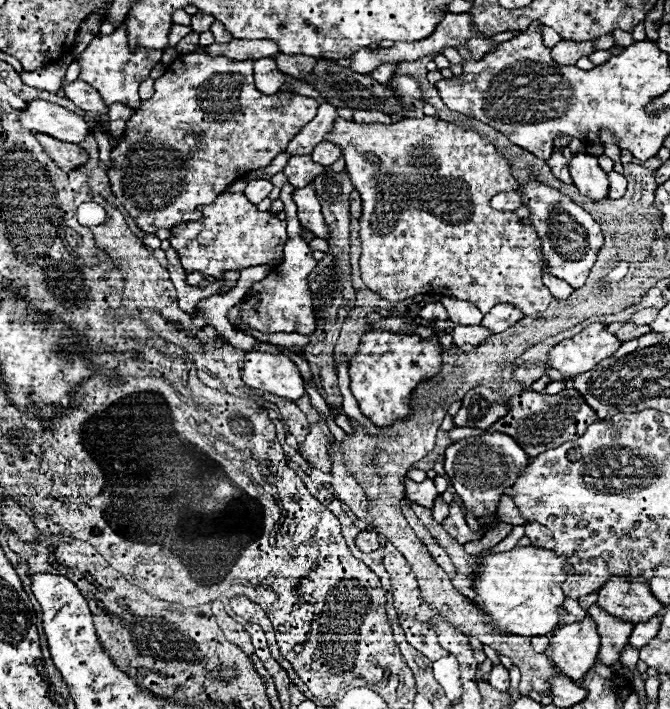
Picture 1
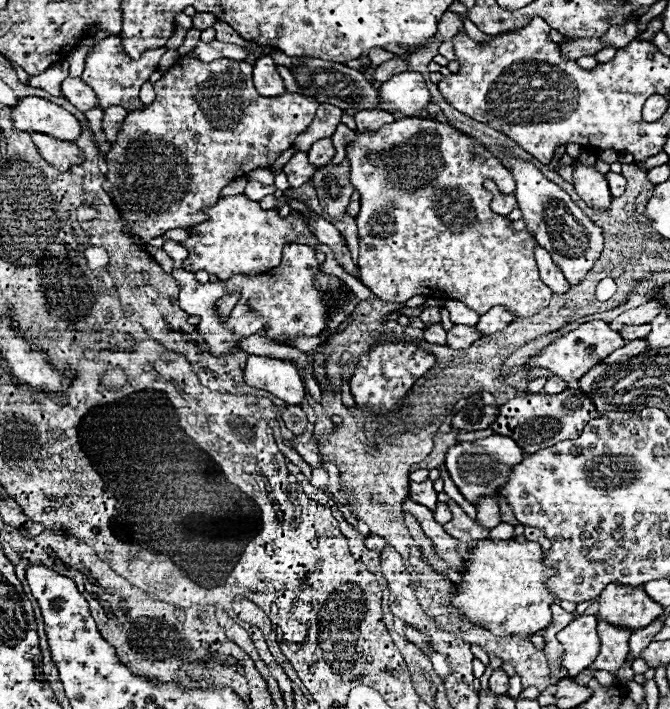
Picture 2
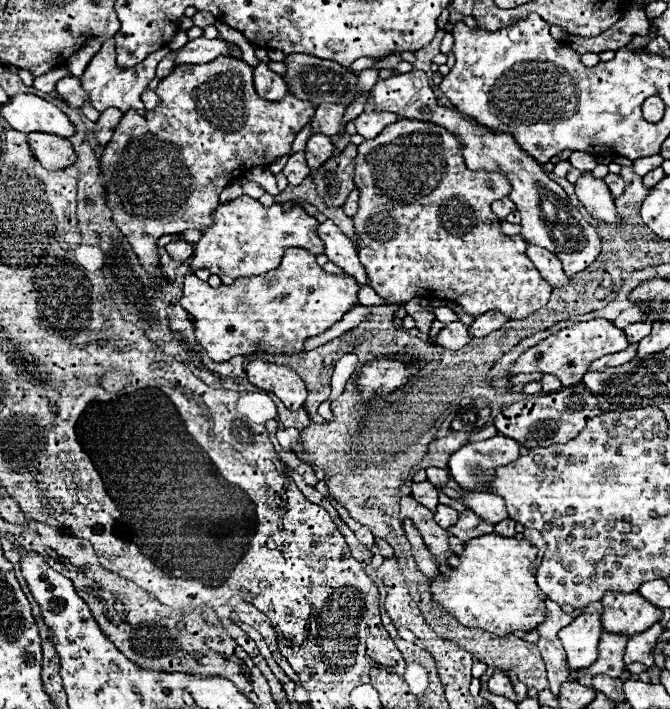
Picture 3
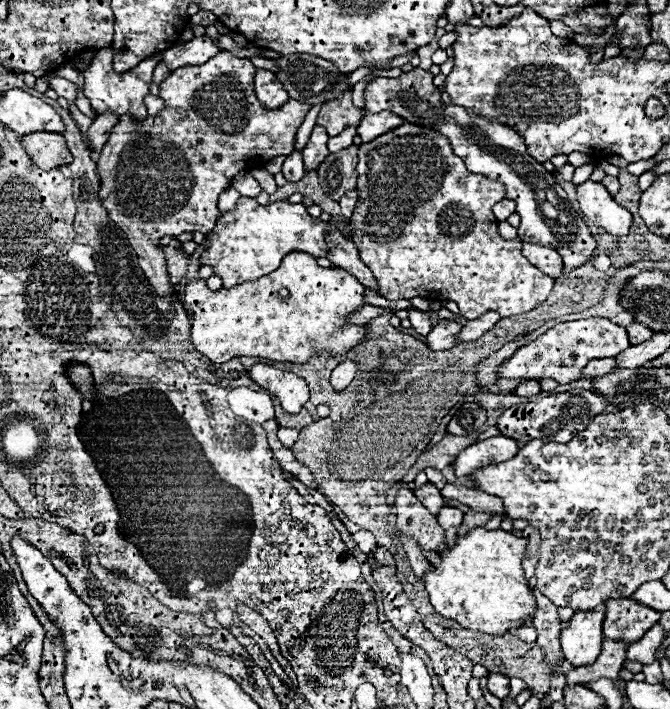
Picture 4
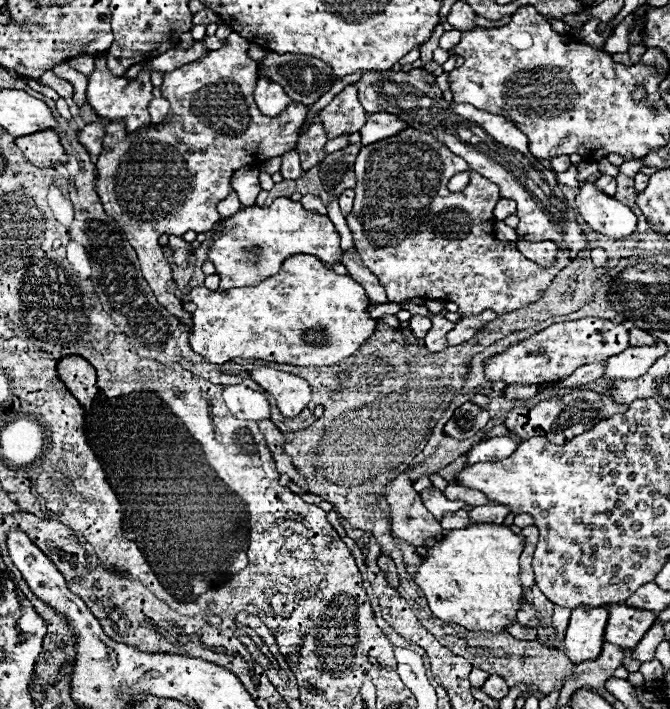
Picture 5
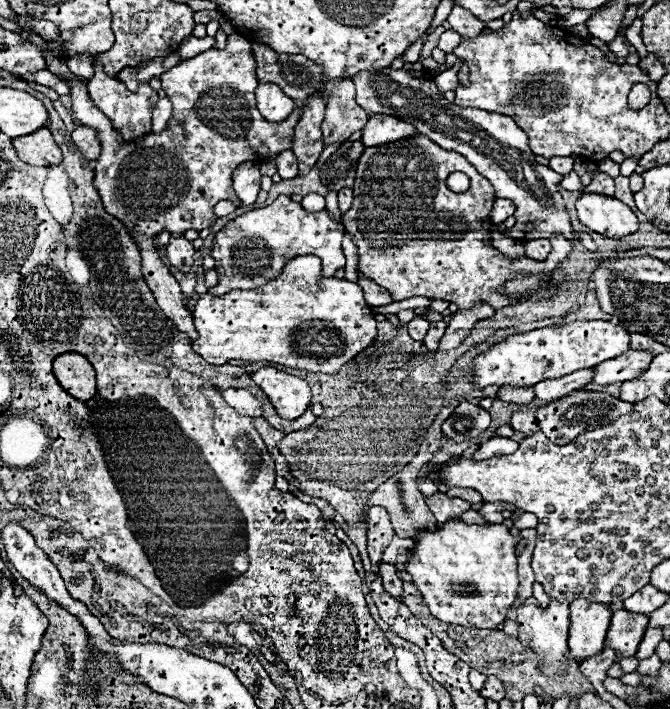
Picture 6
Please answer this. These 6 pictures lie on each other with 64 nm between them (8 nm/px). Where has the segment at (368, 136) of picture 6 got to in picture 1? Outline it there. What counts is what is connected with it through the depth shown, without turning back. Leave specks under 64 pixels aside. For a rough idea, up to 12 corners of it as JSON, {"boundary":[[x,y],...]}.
{"boundary":[[356,110],[354,122],[388,124],[392,118],[378,110]]}

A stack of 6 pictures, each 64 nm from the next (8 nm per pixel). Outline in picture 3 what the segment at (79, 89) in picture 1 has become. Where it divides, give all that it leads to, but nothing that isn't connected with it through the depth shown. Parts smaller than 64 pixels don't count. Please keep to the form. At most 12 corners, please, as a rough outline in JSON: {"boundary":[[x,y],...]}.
{"boundary":[[66,76],[56,82],[56,92],[74,108],[88,102],[80,80]]}

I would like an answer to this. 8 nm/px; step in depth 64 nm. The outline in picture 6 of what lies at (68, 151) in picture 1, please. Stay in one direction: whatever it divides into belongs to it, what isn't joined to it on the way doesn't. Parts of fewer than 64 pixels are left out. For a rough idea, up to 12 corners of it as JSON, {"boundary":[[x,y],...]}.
{"boundary":[[48,128],[12,138],[18,158],[32,166],[62,162]]}

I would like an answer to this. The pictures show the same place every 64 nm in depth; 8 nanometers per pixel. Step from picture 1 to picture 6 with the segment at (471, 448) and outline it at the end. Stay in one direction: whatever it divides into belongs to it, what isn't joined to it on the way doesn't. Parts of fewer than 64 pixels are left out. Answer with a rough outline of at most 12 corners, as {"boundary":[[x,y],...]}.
{"boundary":[[494,436],[480,444],[476,458],[512,454],[518,442]]}

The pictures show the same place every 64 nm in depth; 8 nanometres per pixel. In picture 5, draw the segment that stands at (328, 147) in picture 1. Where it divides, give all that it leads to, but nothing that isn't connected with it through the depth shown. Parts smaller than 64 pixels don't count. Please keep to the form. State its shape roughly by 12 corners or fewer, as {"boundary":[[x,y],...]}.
{"boundary":[[318,114],[300,130],[296,152],[304,172],[324,160]]}

